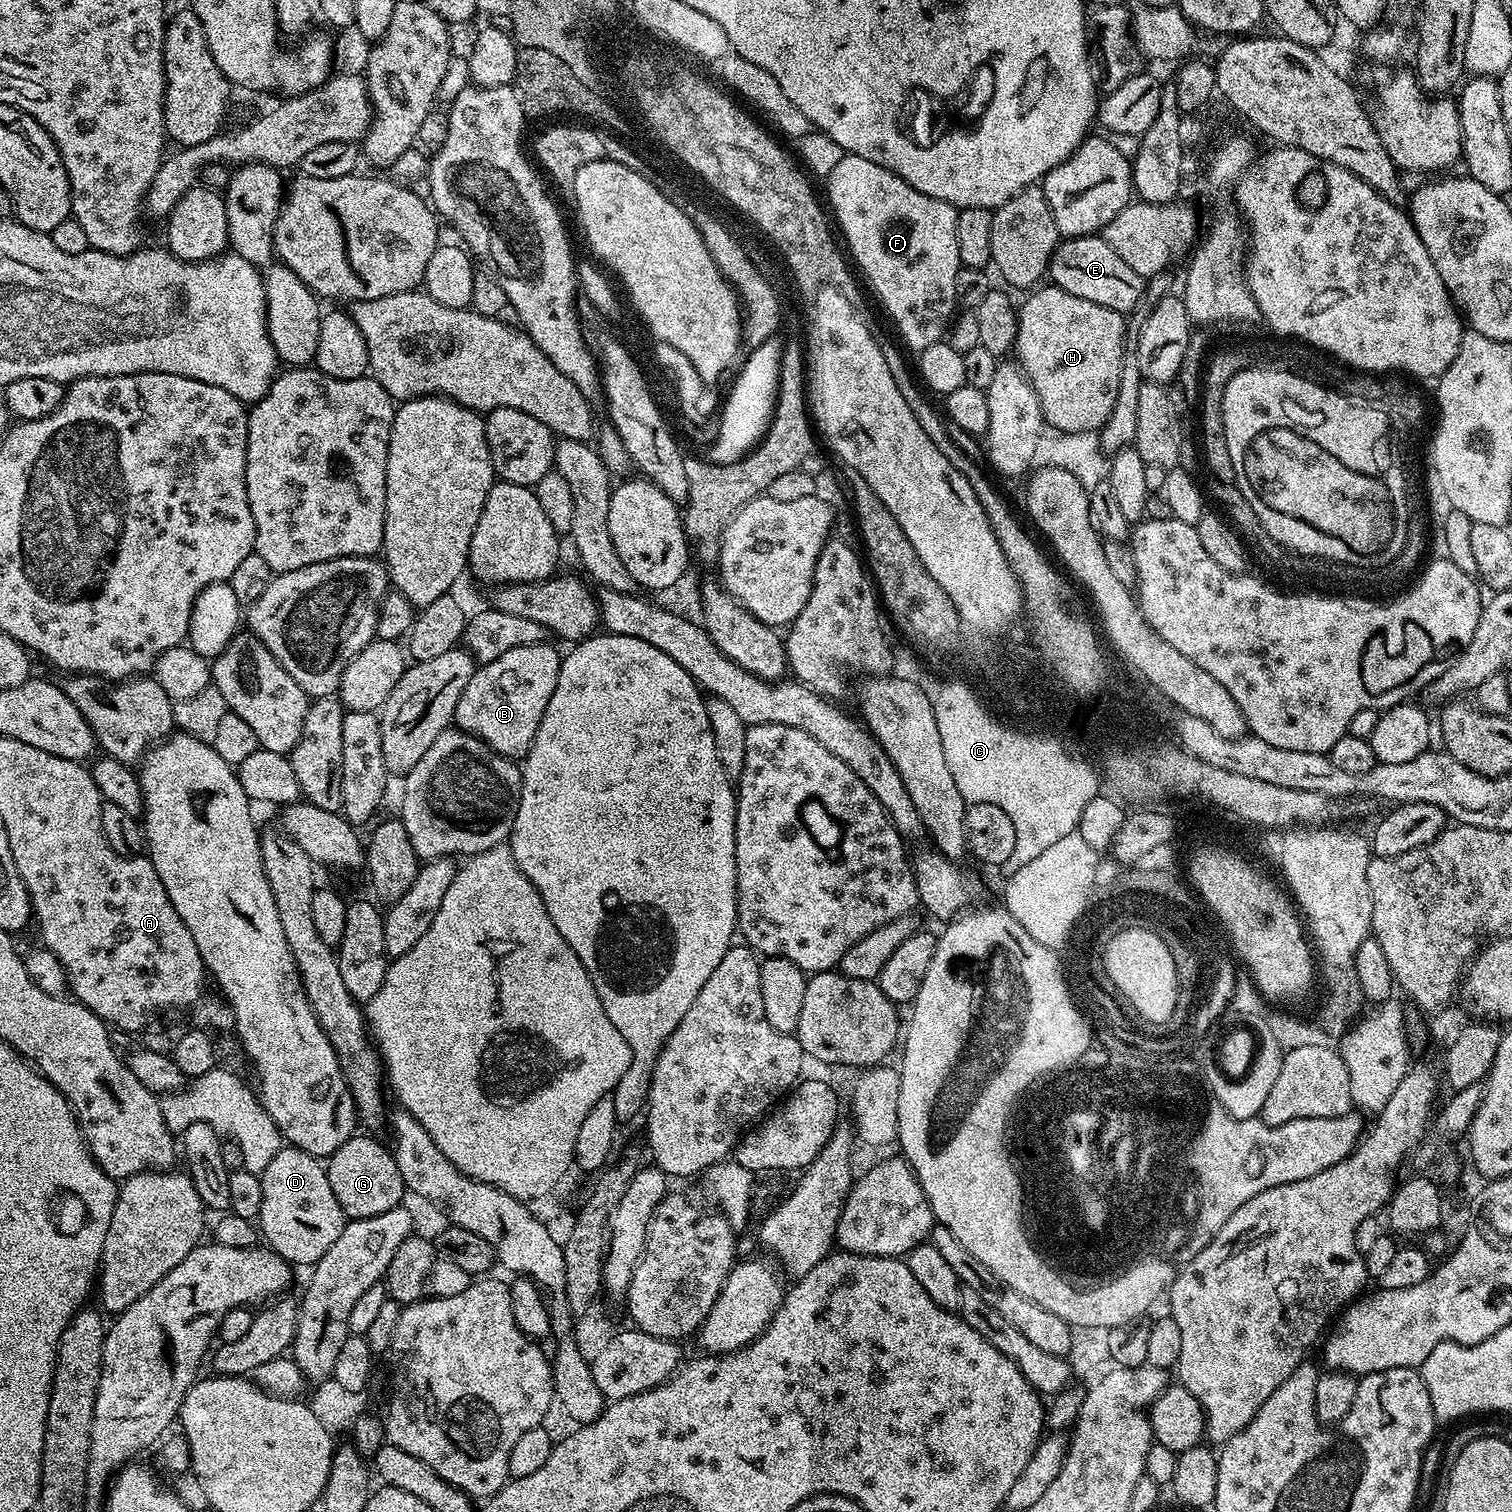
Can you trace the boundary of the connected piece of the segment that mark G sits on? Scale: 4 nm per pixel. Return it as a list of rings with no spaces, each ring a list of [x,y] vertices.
[[[354,1134],[334,1154],[327,1157],[326,1167],[330,1178],[330,1190],[334,1190],[334,1198],[338,1198],[338,1206],[342,1206],[348,1220],[374,1218],[378,1214],[386,1214],[386,1210],[401,1207],[406,1189],[402,1182],[402,1174],[398,1174],[398,1162],[393,1158],[387,1143],[379,1144],[375,1135]]]

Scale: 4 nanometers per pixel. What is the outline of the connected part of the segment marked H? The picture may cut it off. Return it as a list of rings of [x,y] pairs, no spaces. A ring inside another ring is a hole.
[[[1037,287],[1029,295],[1033,296],[1024,305],[1019,305],[1020,329],[1016,335],[1015,363],[1034,386],[1040,399],[1044,423],[1049,429],[1060,432],[1095,432],[1106,422],[1106,418],[1110,418],[1110,410],[1114,410],[1114,398],[1118,398],[1125,317],[1106,306],[1086,302],[1086,298],[1074,298],[1074,294],[1066,294],[1066,290],[1061,288],[1044,287]]]

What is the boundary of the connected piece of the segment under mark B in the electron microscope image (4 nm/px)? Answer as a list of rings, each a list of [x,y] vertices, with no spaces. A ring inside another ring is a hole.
[[[550,644],[518,646],[514,650],[506,650],[506,654],[502,654],[502,658],[494,658],[494,662],[479,665],[466,690],[462,690],[462,698],[458,698],[455,727],[480,737],[495,752],[506,757],[523,757],[534,742],[534,734],[538,734],[550,694],[554,694],[554,686],[558,686],[562,652],[551,648]]]

